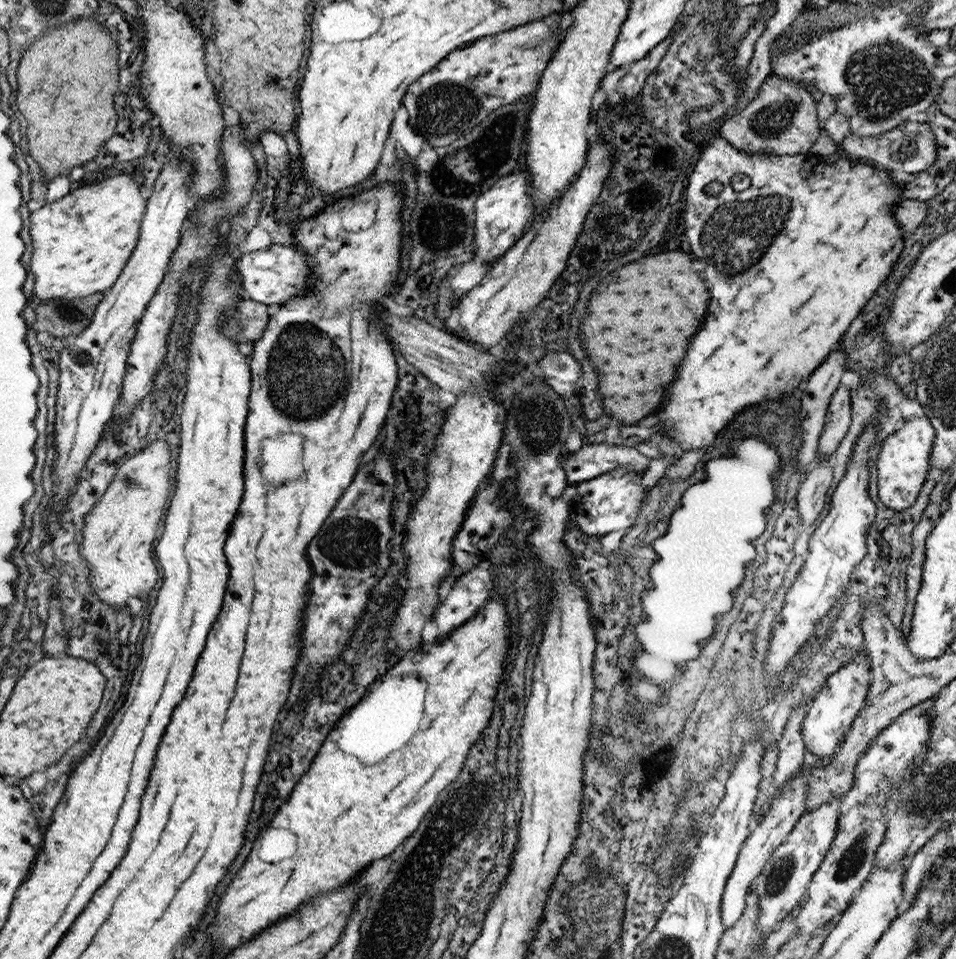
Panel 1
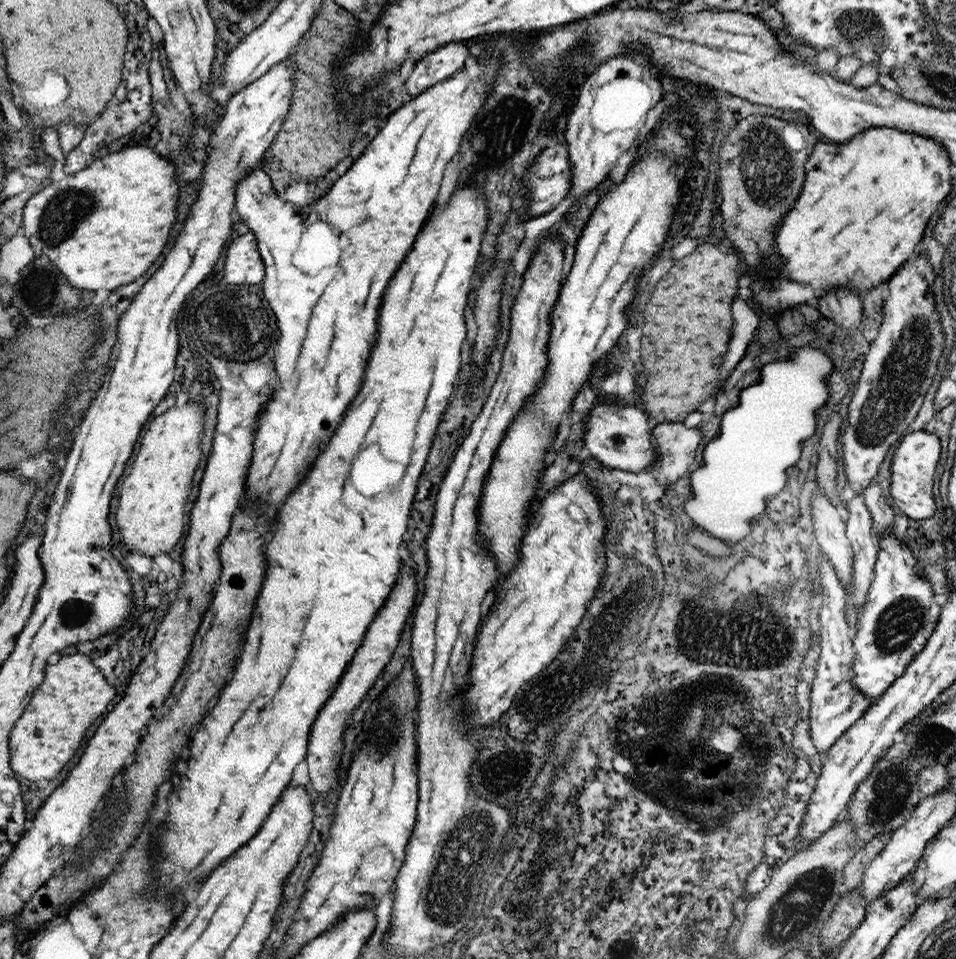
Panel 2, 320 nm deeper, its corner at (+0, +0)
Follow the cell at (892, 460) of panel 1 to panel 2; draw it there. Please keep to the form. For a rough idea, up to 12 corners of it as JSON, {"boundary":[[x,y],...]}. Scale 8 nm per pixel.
{"boundary":[[900,438],[890,493],[910,518],[936,512],[932,493],[940,439]]}

